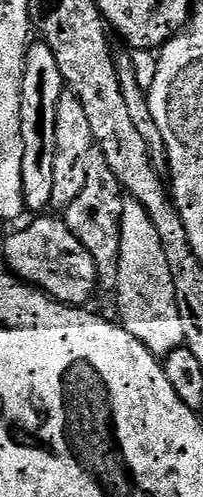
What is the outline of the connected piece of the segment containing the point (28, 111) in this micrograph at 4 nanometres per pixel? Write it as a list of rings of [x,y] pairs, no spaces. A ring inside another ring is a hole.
[[[43,40],[29,45],[24,61],[20,119],[22,120],[22,186],[24,204],[29,211],[44,212],[49,209],[54,192],[54,152],[58,152],[58,136],[54,136],[54,124],[58,120],[58,100],[66,92],[62,72],[58,72],[58,60]]]

